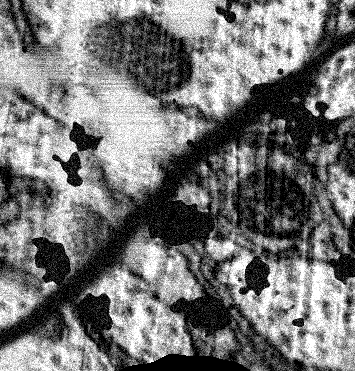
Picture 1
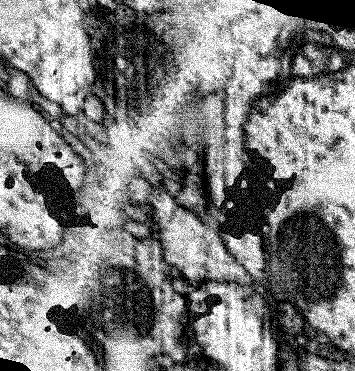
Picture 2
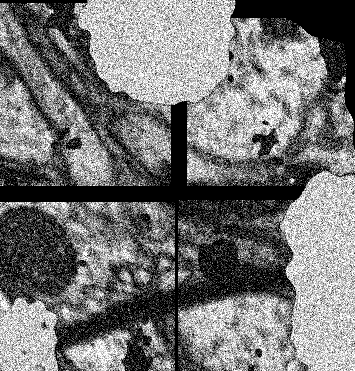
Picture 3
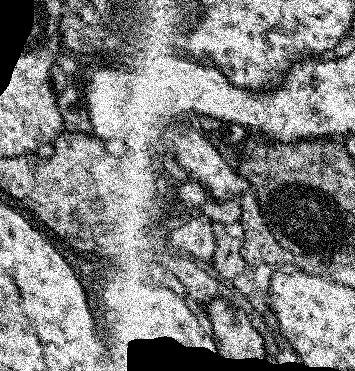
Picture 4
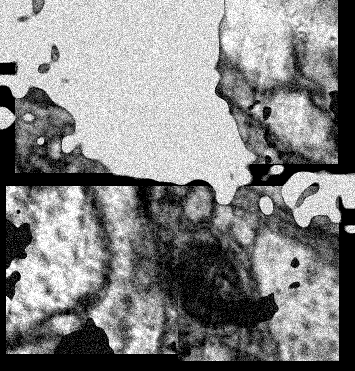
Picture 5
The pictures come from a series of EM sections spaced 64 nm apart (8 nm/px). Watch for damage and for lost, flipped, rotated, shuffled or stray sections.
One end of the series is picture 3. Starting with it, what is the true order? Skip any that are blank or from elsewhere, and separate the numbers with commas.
3, 1, 5, 2, 4

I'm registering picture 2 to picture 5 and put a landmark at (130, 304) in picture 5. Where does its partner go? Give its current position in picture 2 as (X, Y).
(230, 76)

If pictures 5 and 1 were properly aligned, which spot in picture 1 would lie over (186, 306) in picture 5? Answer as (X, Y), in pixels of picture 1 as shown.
(286, 174)

